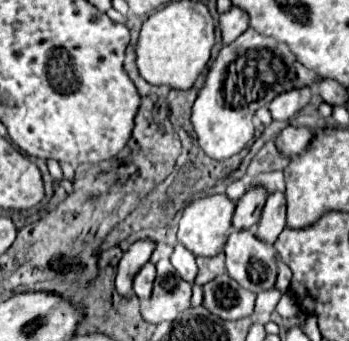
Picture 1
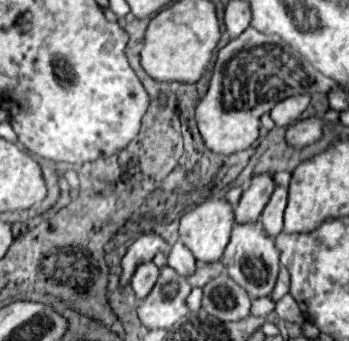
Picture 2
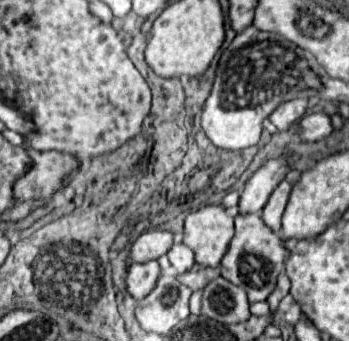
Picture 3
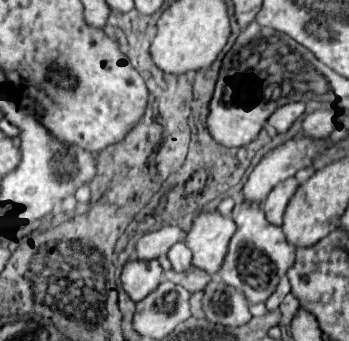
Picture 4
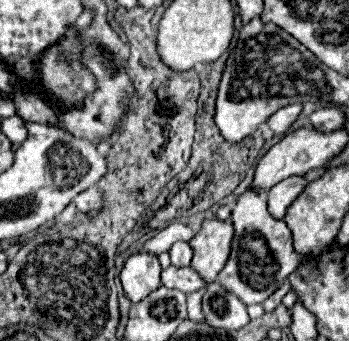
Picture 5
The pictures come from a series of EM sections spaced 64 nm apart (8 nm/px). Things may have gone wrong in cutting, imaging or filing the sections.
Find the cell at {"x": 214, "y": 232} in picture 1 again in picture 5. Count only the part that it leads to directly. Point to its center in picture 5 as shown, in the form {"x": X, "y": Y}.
{"x": 212, "y": 246}

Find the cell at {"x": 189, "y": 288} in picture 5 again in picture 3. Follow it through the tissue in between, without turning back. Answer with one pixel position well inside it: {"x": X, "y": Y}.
{"x": 198, "y": 278}

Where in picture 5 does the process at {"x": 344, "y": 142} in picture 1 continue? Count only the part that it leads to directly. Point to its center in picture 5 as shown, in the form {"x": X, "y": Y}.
{"x": 316, "y": 217}

